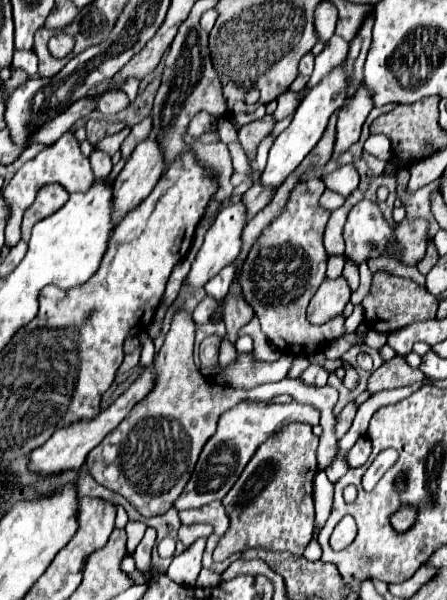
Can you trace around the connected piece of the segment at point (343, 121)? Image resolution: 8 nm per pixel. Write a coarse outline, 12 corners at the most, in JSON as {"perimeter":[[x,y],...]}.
{"perimeter":[[366,90],[338,114],[334,160],[360,138],[374,104]]}

